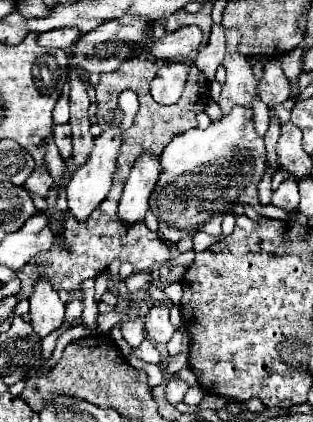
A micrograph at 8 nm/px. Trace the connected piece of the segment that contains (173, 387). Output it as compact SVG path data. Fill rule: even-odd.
M172 376L170 382L166 384L166 400L170 404L178 404L182 400L182 396L186 394L186 390L188 390L188 384L182 378Z

